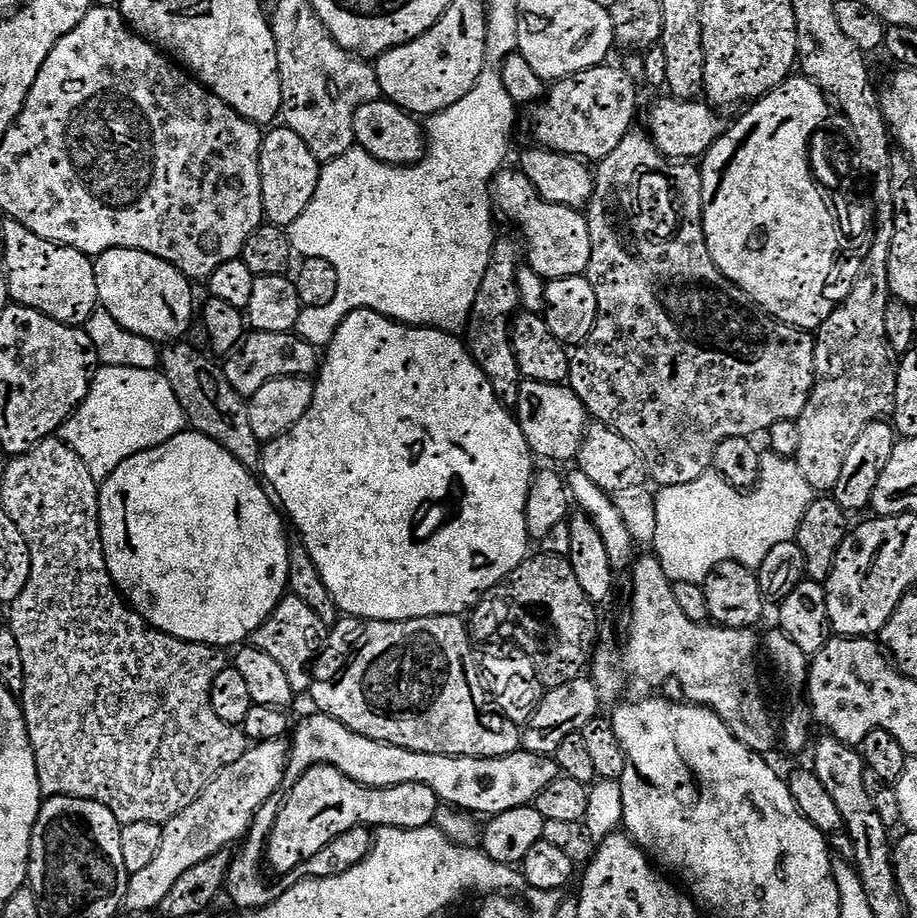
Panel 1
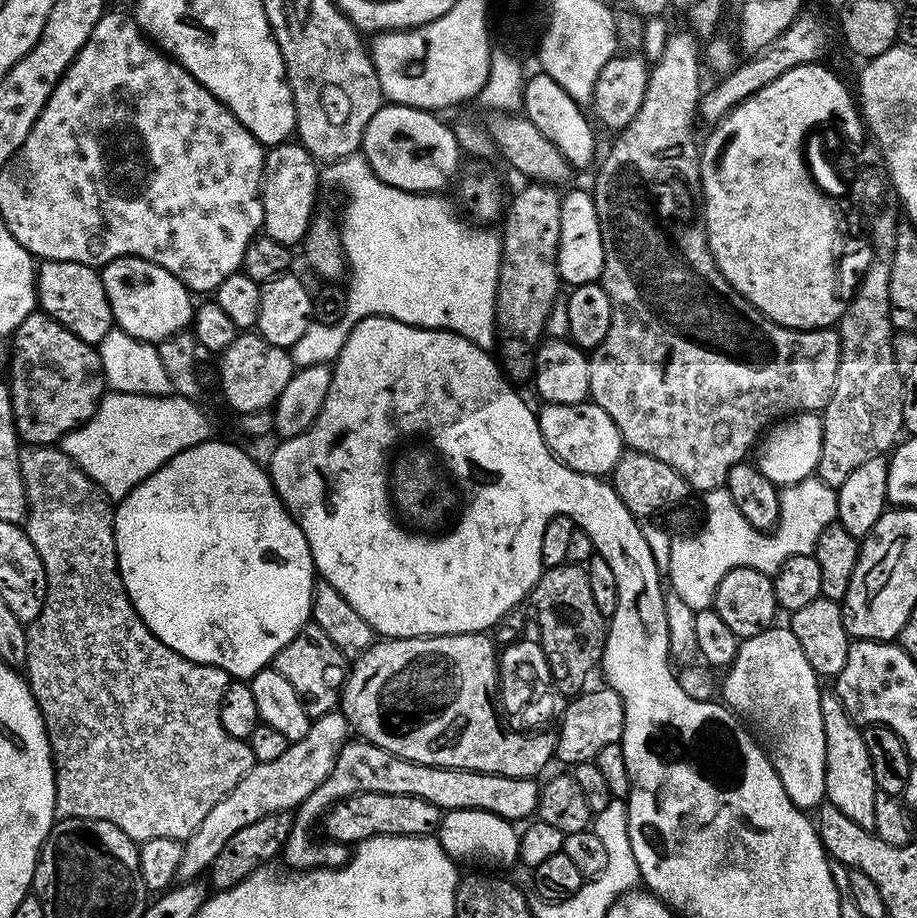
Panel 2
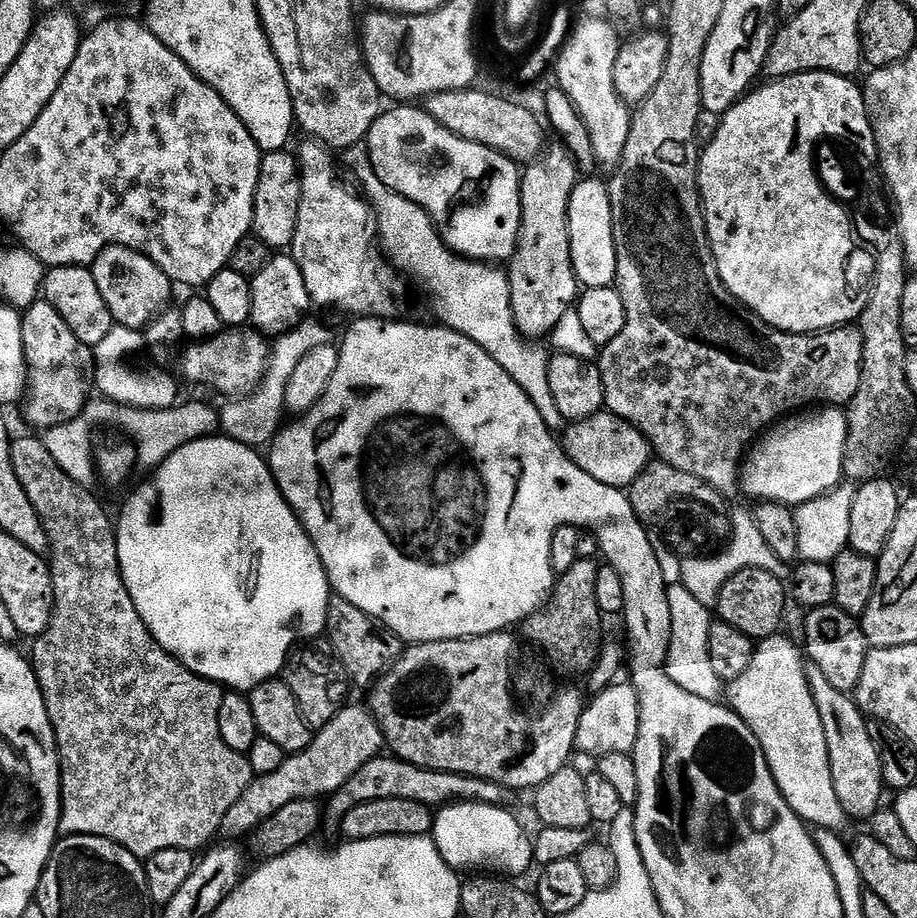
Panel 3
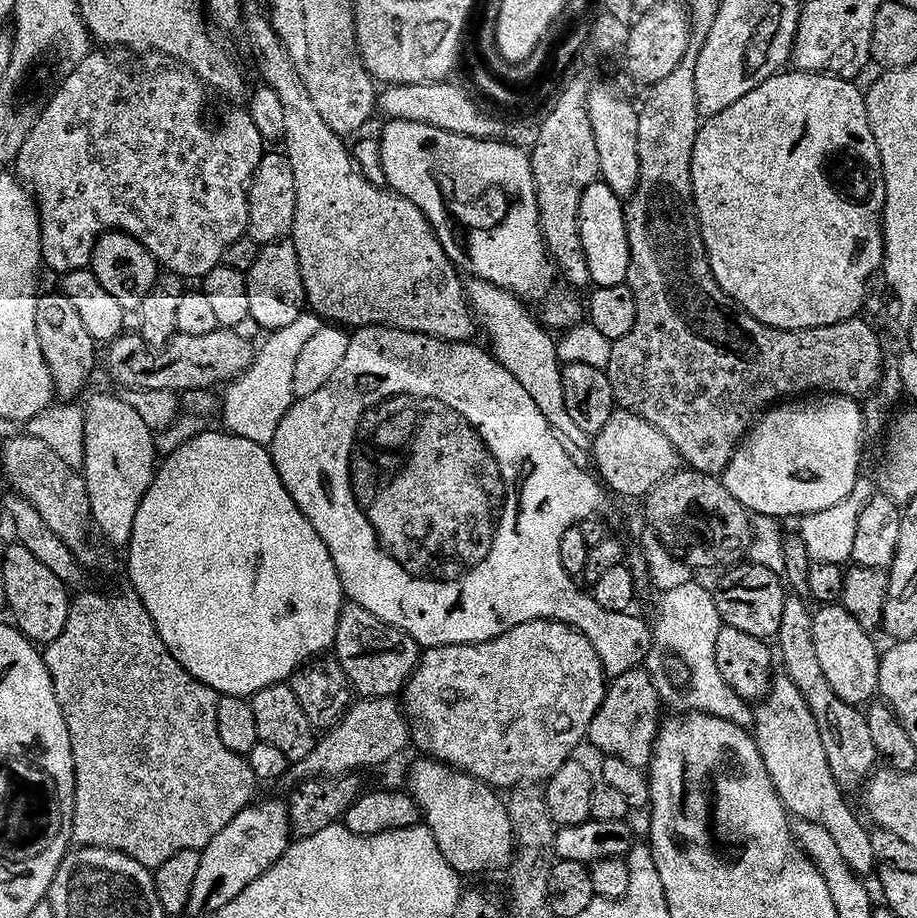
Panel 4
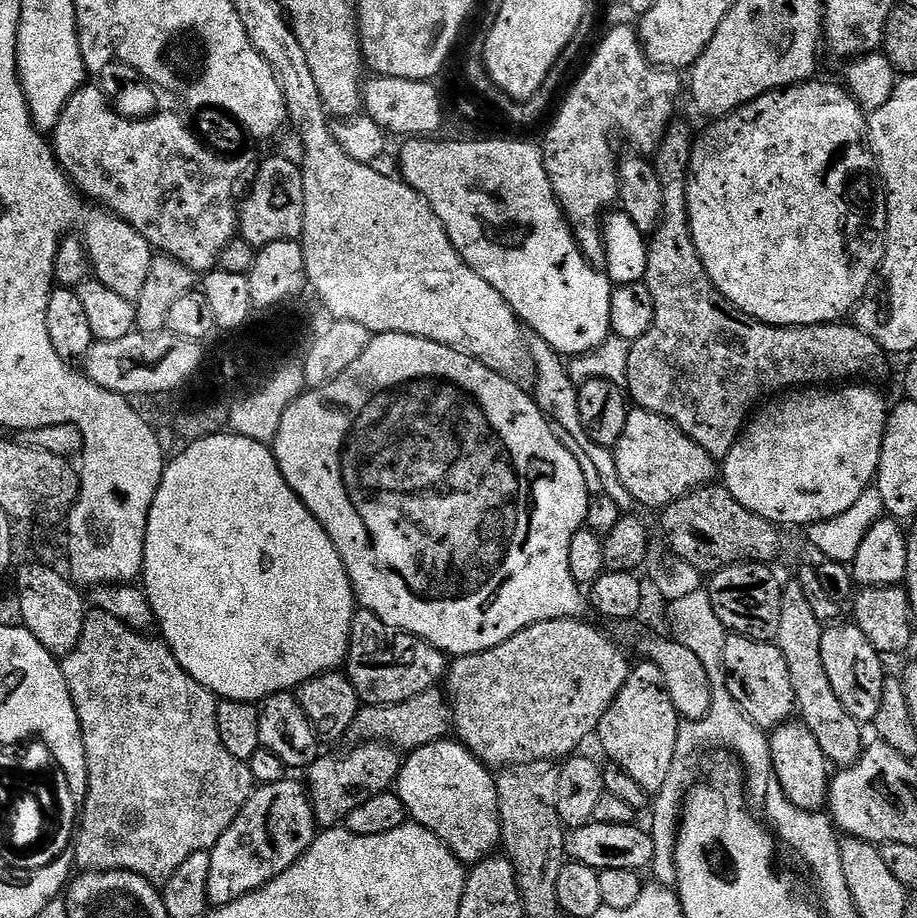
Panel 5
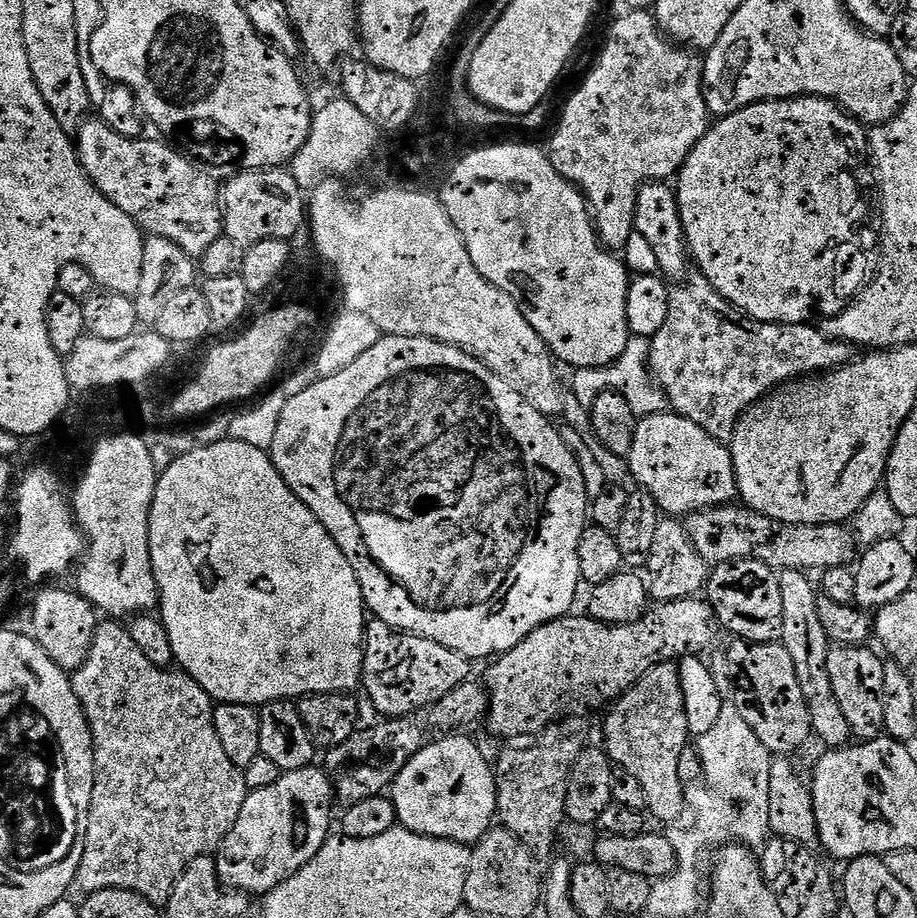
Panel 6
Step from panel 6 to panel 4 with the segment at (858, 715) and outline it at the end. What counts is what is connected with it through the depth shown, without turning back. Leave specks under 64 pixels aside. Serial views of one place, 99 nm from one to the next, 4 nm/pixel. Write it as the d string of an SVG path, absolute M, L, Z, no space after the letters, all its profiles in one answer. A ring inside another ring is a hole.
M840 604L817 607L812 614L812 629L814 650L818 653L822 674L826 674L826 682L830 682L830 690L834 690L842 702L867 705L878 692L876 675L882 655L881 649L876 649L873 637Z

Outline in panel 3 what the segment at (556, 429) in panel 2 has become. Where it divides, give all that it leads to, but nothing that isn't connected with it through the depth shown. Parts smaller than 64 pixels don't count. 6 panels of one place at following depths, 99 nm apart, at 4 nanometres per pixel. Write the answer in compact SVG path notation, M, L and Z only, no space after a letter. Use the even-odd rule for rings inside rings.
M607 410L598 411L585 420L569 423L562 432L562 447L569 458L591 478L621 490L630 489L654 456L652 445L633 424Z

